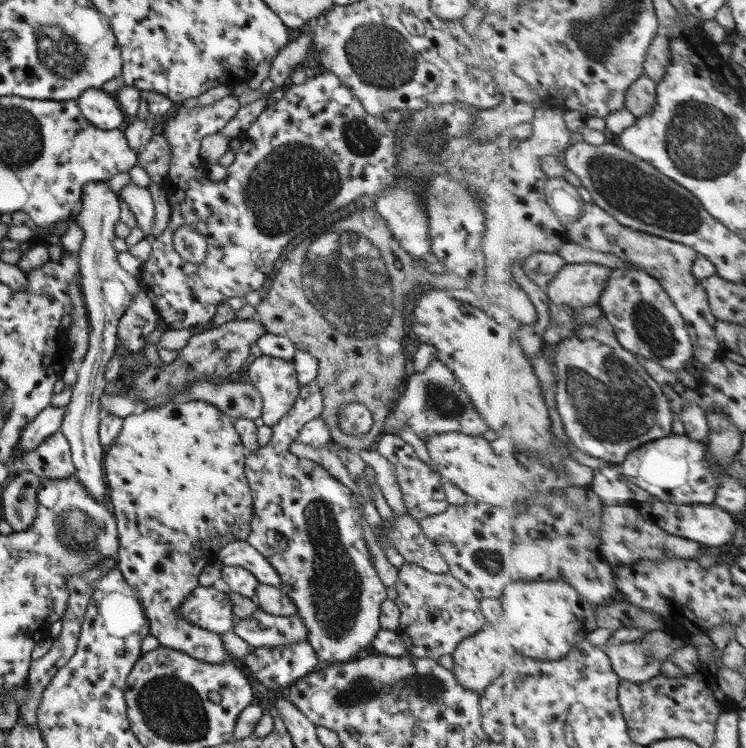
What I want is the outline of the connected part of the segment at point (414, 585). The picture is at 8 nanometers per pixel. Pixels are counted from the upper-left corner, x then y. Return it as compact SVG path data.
M403 563L397 569L394 586L397 596L393 601L400 612L397 632L402 636L409 655L437 660L441 656L451 655L461 639L485 628L478 599L448 572L435 574L416 564Z

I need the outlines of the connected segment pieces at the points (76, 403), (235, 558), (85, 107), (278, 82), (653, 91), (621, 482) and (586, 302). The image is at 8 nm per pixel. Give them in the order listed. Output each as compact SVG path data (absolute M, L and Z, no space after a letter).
M87 181L82 184L81 206L74 218L74 223L82 232L78 248L78 274L80 293L86 308L88 320L88 347L84 357L76 365L76 381L71 400L64 407L59 432L70 447L70 459L74 466L73 476L85 487L93 502L107 504L106 480L102 467L104 450L98 440L99 397L103 390L111 387L104 380L104 371L109 358L118 346L116 326L119 317L125 312L136 290L140 289L138 278L123 270L117 262L116 250L112 240L116 234L113 225L118 221L120 202L118 195L110 189L107 181Z
M231 541L216 554L221 566L239 566L248 570L261 584L278 586L283 590L275 569L247 541Z
M87 88L76 98L81 114L95 128L113 130L123 124L124 113L116 100L100 88Z
M302 32L298 38L295 41L290 41L283 46L283 48L280 48L277 51L277 54L274 56L273 59L270 61L270 67L268 71L267 78L273 82L273 85L282 87L283 82L285 79L289 76L289 73L293 67L300 64L300 61L303 60L306 57L306 52L309 49L309 46L311 48L312 46L312 40L313 40L313 32L312 32L312 38L307 34L307 32Z
M644 74L626 92L626 107L637 117L649 115L657 100L658 82Z
M599 467L594 470L591 489L604 505L625 505L632 503L634 492L629 481L622 478L619 467Z
M594 262L568 264L549 283L547 288L548 296L555 305L567 304L576 312L581 308L587 308L587 306L599 306L604 288L610 279L611 271L612 269L607 265L595 264Z

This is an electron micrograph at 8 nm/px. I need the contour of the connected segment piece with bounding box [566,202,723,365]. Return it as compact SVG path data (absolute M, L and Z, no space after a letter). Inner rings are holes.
M595 202L586 203L584 215L577 222L567 224L566 232L571 241L582 247L619 256L658 278L670 293L671 300L677 305L679 312L682 312L687 328L690 329L691 340L694 341L694 356L701 361L701 364L713 364L713 361L723 354L716 337L718 318L712 313L710 300L702 281L695 278L692 273L694 262L699 255L694 248L621 224Z

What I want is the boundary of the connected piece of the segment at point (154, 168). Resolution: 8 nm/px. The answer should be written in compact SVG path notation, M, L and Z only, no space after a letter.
M153 134L136 155L136 165L142 168L151 182L160 183L169 170L170 144L161 134Z

